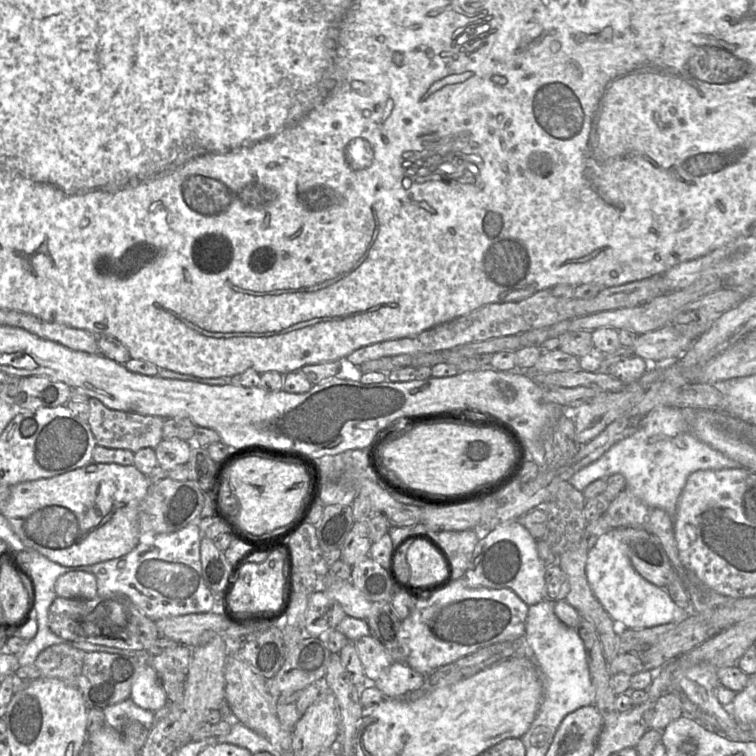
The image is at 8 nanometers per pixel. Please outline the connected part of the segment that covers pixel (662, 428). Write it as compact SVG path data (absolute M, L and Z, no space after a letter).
M672 406L657 407L645 418L640 428L633 435L613 445L599 459L576 472L568 482L576 490L582 492L591 482L601 478L606 479L612 474L619 473L626 480L626 488L636 497L651 507L666 511L673 518L677 510L679 496L691 473L697 470L741 467L736 461L700 441L689 431L689 411L694 410Z

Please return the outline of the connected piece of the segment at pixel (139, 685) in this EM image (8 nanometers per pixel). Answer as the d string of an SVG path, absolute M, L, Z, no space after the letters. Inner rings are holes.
M152 666L143 667L132 683L129 697L138 707L154 713L167 704L166 693Z

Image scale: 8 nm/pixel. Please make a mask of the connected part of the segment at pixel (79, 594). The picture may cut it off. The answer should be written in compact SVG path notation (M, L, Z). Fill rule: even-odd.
M84 571L67 572L55 582L56 595L67 599L94 599L97 594L96 577Z

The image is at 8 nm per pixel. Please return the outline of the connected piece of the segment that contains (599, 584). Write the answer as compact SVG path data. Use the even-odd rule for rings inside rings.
M609 529L606 533L601 535L588 550L585 574L593 595L610 618L616 624L620 625L620 630L628 628L643 629L667 623L680 623L690 616L690 599L689 608L680 608L672 600L666 589L651 584L634 569L626 554L626 547L620 541L620 529Z

